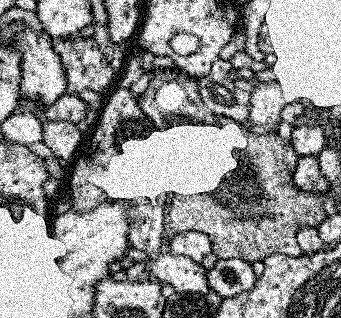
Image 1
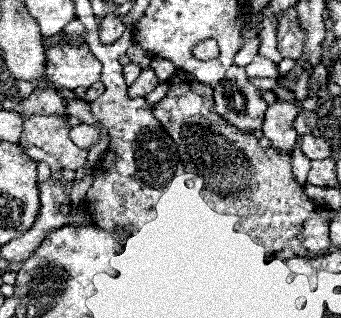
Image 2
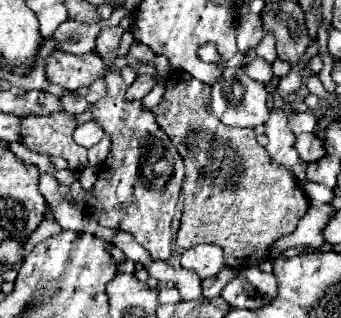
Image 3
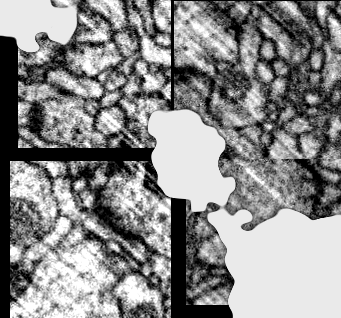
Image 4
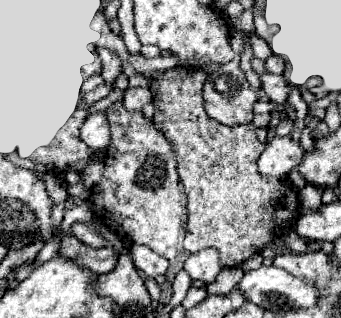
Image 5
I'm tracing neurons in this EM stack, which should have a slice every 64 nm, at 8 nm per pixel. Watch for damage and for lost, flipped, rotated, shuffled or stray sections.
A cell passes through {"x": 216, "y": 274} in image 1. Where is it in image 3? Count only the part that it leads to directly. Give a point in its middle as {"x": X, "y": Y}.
{"x": 252, "y": 289}

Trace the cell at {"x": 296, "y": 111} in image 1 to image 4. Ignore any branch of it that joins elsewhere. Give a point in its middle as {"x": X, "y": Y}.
{"x": 300, "y": 125}

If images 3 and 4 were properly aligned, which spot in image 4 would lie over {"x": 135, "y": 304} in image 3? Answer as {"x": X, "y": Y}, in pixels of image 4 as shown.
{"x": 144, "y": 306}

